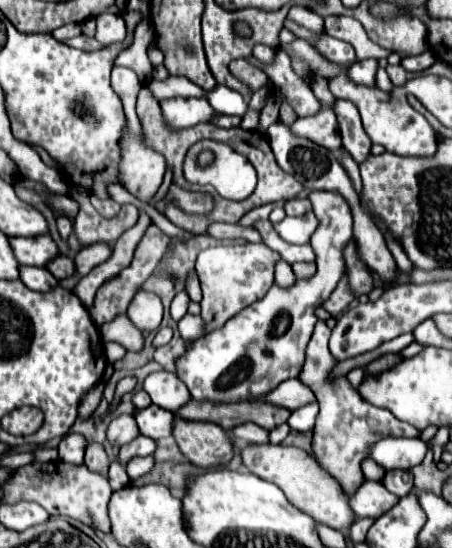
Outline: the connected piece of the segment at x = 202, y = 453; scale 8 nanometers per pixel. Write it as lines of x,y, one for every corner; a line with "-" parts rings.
176,419
172,435
182,455
202,469
210,469
232,459
232,443
216,423

